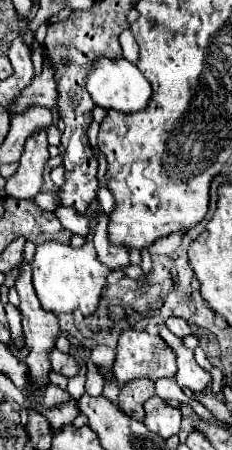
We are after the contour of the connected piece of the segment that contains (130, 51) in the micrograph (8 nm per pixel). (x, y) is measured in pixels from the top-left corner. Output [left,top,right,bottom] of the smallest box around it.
[119,29,137,65]

